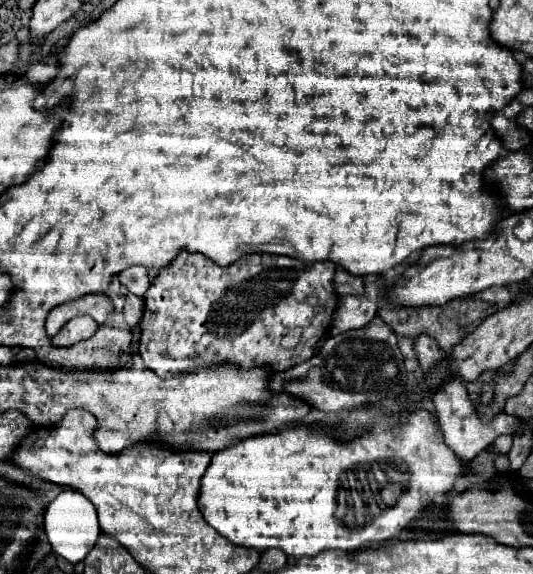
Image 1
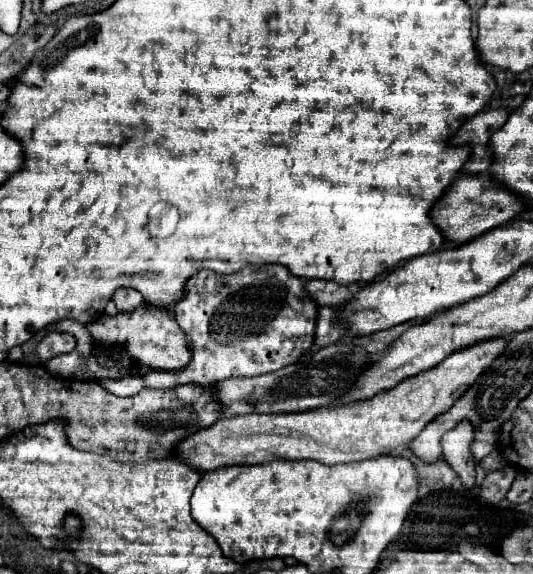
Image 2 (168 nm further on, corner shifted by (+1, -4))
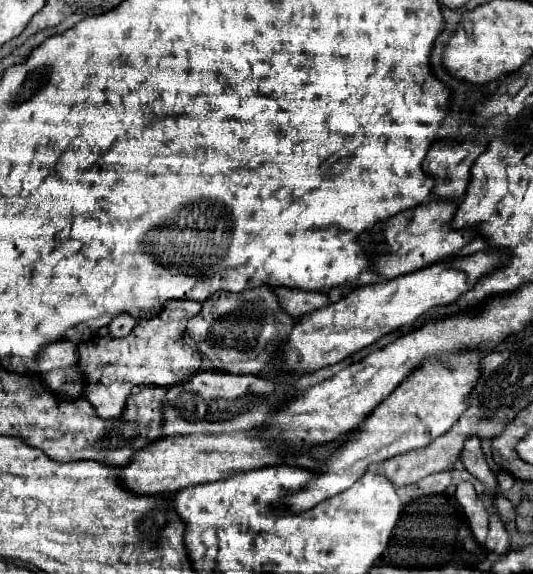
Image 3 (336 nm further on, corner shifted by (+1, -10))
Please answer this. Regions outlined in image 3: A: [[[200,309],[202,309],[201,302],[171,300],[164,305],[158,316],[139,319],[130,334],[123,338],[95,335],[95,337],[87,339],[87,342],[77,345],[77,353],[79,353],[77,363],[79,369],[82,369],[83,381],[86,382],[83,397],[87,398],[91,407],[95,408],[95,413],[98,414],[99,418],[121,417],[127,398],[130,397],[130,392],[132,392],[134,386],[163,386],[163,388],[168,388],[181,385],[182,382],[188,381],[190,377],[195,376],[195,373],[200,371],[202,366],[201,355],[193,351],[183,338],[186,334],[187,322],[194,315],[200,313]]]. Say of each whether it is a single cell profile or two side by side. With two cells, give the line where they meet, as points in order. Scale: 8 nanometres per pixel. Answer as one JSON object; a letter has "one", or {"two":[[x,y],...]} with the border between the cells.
{"A":"one"}

